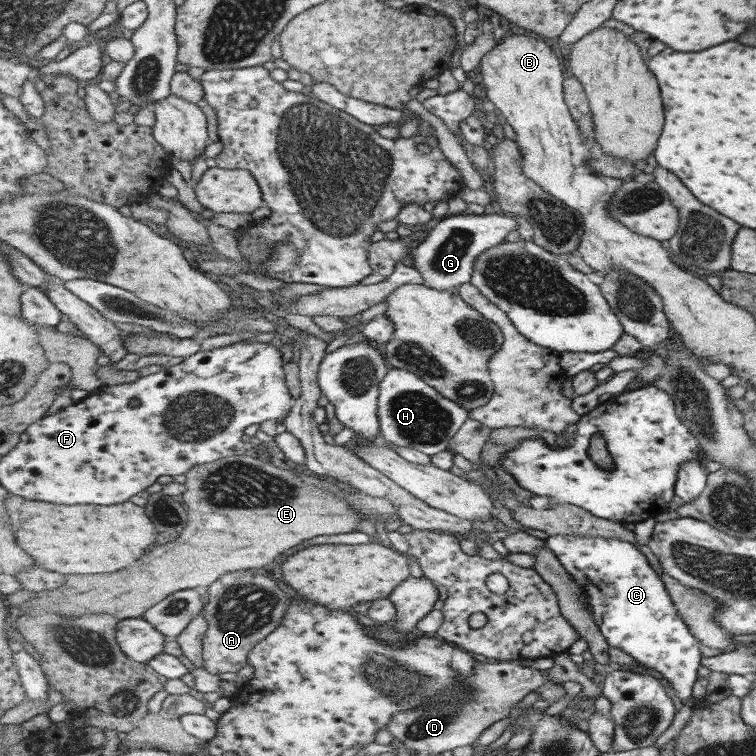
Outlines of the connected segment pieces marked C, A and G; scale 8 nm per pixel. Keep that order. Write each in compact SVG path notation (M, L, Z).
M577 535L550 536L548 548L582 586L595 623L611 648L631 654L638 662L661 672L672 684L682 705L693 694L693 684L703 662L701 642L679 615L668 586L651 568L647 556L633 544L619 538L587 538Z
M247 570L231 572L205 590L209 596L205 606L209 628L203 639L205 668L213 674L239 672L249 664L249 656L257 644L281 626L291 606L289 594L269 576L249 574Z
M463 212L442 218L422 241L413 246L412 265L423 274L423 285L437 288L441 292L459 289L459 286L471 282L475 261L485 250L503 243L511 230L518 228L510 214L503 216L492 214L474 214Z

